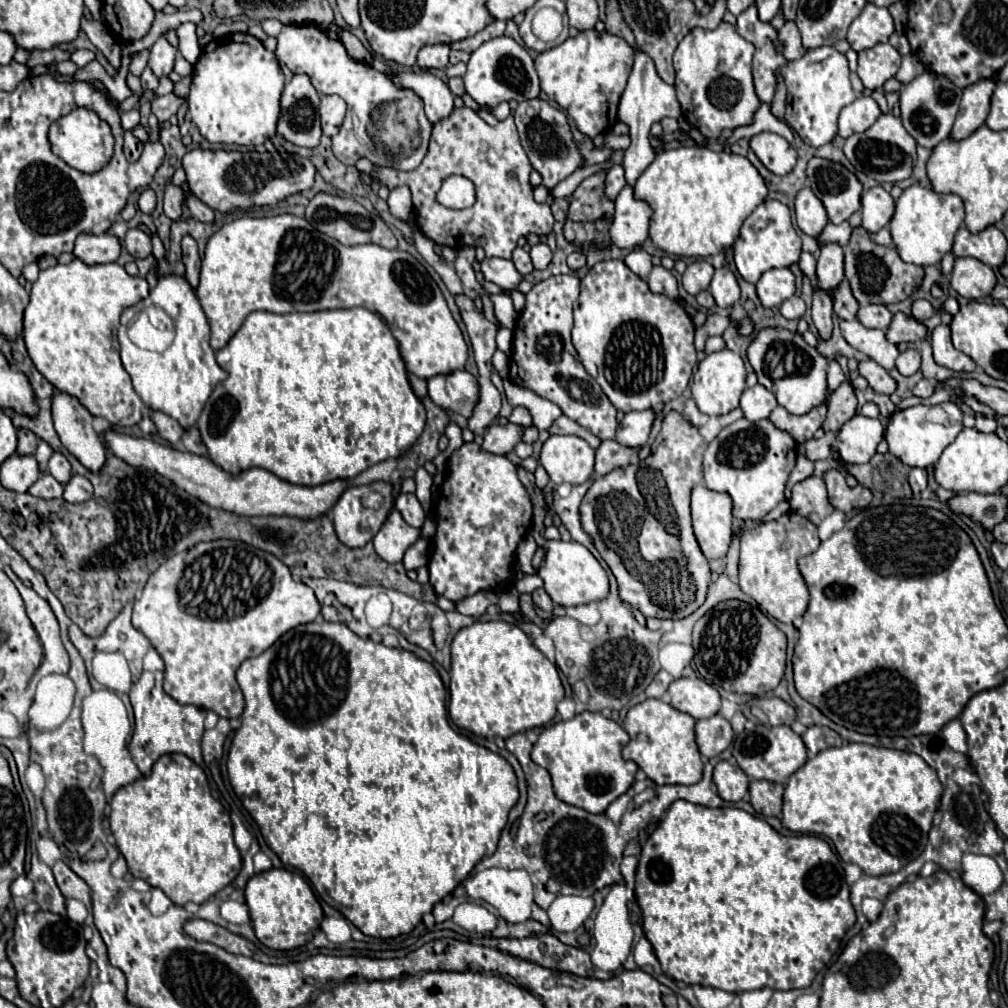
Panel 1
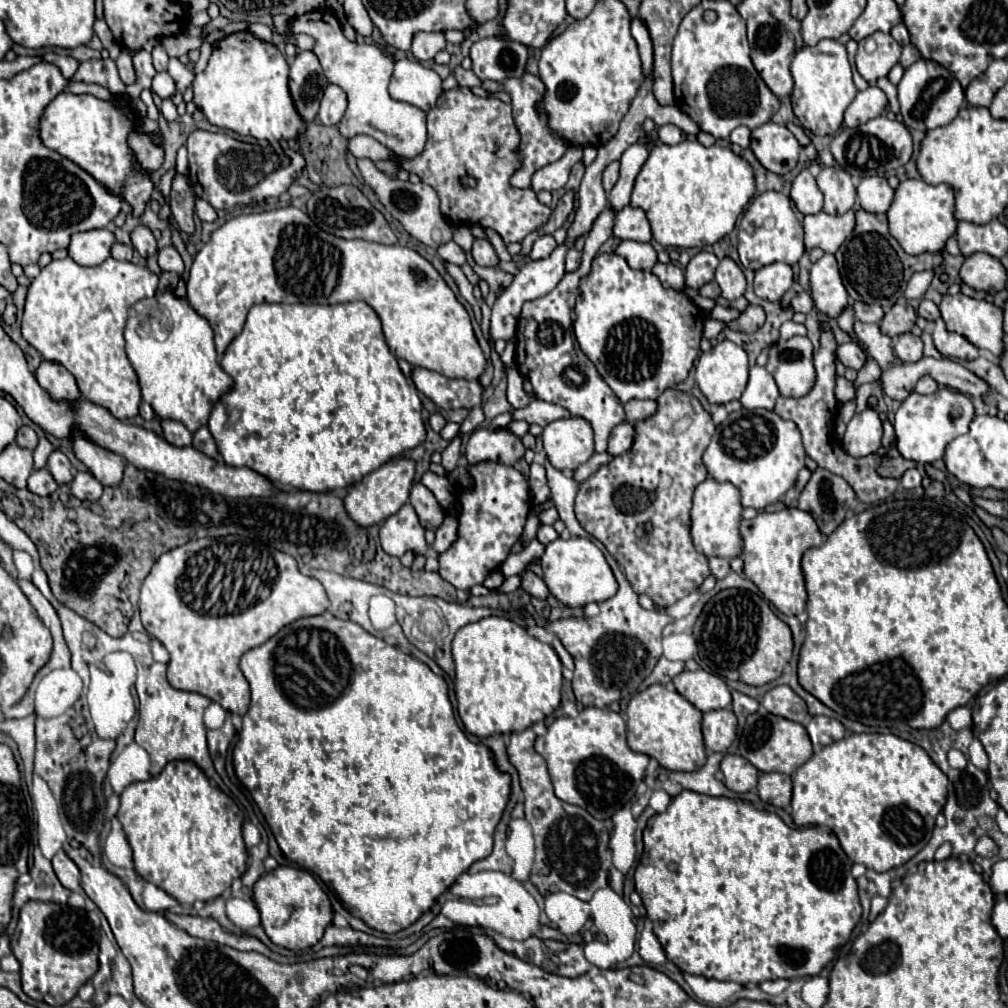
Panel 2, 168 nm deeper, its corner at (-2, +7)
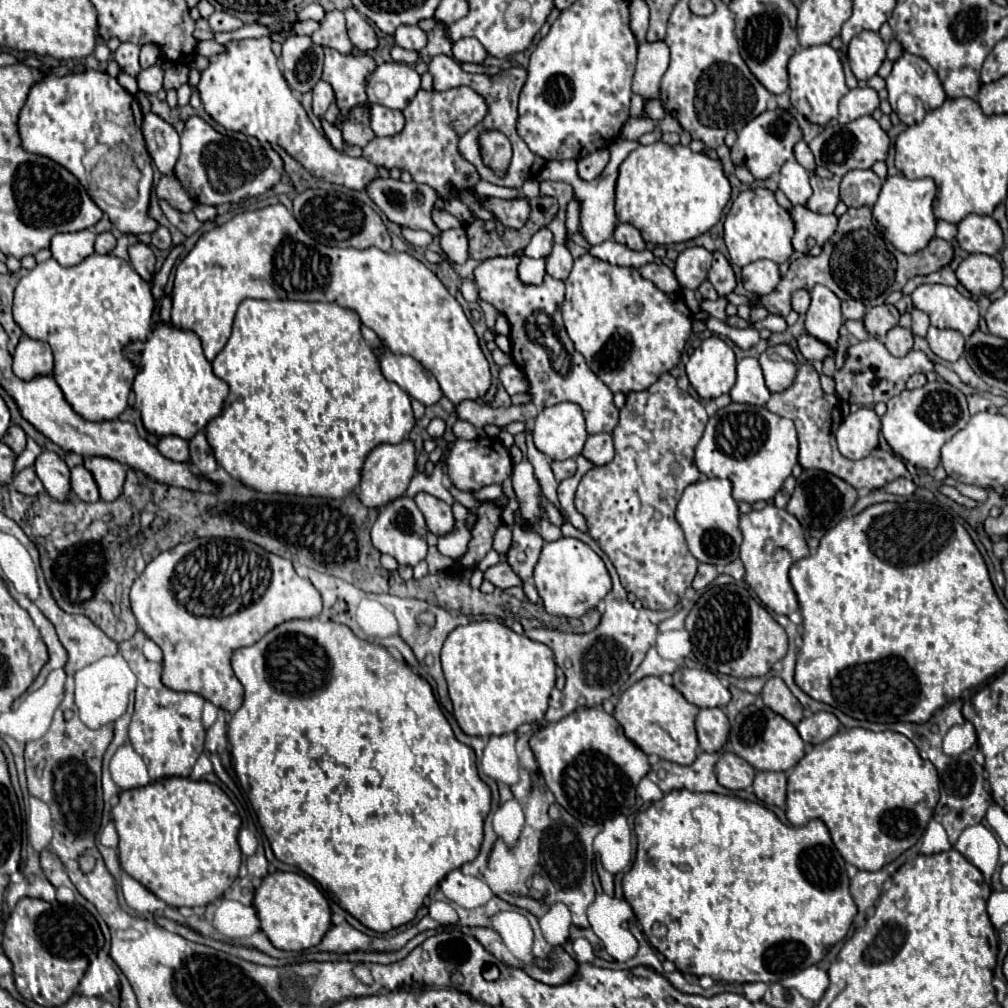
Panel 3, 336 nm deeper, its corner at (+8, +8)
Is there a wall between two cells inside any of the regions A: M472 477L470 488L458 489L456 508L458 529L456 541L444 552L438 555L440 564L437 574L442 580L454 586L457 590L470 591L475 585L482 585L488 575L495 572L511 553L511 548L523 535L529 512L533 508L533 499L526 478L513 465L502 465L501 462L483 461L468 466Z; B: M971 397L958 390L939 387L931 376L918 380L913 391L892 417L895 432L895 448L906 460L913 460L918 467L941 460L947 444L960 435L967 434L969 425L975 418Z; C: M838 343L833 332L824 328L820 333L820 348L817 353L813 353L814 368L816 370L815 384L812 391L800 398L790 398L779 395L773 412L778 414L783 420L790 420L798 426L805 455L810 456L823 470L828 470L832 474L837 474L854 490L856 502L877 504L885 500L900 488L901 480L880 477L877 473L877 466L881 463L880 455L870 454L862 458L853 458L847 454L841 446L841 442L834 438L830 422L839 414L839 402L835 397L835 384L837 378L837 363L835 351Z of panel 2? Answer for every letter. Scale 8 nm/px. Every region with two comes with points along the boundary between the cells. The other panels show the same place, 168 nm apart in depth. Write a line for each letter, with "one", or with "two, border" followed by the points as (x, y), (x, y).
A: one
B: two, border (939, 388), (931, 393), (914, 391)
C: one

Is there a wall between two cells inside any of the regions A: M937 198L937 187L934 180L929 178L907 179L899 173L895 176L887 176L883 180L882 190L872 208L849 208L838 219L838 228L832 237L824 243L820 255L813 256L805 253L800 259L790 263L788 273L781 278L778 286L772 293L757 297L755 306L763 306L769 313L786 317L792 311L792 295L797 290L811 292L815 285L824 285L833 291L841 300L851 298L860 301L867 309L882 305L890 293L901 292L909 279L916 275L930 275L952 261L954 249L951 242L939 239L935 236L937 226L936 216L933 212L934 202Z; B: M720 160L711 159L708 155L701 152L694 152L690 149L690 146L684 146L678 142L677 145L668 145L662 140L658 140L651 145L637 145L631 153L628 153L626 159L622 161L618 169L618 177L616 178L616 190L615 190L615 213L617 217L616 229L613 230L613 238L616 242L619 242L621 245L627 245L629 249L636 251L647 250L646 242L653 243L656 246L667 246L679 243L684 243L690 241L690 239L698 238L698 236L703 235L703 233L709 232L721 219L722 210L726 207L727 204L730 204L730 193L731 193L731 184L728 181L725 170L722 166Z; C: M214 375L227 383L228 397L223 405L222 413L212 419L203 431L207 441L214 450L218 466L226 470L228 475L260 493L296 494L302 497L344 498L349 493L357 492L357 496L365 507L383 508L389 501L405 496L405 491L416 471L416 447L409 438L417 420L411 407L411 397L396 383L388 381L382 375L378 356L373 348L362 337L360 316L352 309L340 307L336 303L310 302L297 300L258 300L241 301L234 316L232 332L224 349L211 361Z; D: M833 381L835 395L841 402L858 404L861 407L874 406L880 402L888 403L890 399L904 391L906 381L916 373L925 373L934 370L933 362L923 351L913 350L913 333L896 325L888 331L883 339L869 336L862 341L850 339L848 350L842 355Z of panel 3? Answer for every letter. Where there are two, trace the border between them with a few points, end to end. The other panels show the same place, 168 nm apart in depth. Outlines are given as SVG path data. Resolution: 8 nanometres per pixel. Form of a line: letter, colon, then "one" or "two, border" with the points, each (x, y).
A: two, border (871, 208), (872, 220), (881, 234), (904, 253), (913, 253), (922, 249), (934, 235)
B: two, border (617, 222), (628, 222), (631, 224), (645, 242)
C: two, border (408, 438), (395, 443), (382, 442), (378, 444), (364, 459), (356, 490)
D: two, border (882, 339), (882, 344), (895, 356), (902, 356), (912, 350)

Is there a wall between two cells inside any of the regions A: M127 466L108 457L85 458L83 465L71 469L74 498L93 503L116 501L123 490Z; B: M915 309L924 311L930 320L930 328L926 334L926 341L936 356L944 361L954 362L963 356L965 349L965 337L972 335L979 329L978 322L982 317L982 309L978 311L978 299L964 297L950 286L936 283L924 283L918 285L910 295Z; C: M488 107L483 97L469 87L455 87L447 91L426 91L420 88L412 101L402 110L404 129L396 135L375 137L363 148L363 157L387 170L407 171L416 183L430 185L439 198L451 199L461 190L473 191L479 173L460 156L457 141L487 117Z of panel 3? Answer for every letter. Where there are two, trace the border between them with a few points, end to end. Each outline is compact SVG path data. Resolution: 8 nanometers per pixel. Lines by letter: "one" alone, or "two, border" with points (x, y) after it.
A: two, border (83, 464), (93, 476), (101, 499)
B: two, border (931, 326), (953, 328), (964, 338)
C: one

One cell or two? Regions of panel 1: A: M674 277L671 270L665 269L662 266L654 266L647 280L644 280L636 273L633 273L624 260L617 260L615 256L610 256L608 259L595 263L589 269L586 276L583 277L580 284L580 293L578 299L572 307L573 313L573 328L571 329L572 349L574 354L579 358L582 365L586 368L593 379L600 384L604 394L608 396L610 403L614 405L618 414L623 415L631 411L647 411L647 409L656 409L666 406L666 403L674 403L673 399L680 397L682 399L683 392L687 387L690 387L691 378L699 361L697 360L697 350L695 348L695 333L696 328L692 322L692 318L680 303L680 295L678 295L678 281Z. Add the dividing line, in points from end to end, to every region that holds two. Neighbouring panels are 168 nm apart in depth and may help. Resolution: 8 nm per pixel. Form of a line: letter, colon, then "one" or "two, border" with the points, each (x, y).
A: two, border (647, 280), (647, 286), (653, 292), (665, 294), (678, 300)

